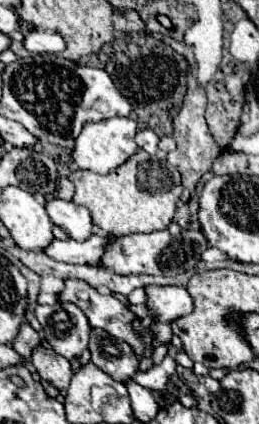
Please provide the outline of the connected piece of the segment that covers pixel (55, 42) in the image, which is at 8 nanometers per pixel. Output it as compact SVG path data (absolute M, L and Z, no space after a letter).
M33 29L25 37L23 45L31 53L61 53L65 49L65 41L57 31L49 33L49 31L37 31L37 29Z

